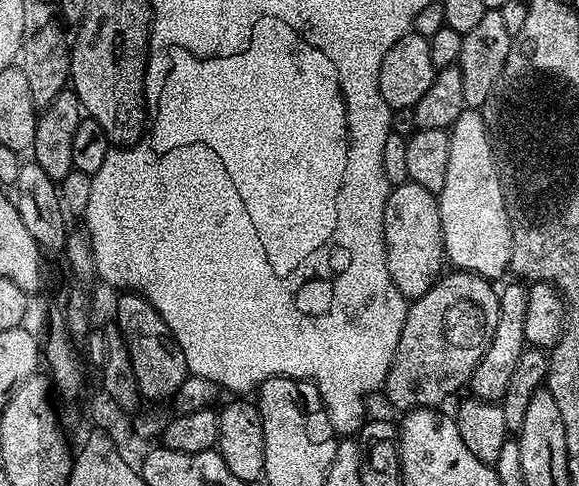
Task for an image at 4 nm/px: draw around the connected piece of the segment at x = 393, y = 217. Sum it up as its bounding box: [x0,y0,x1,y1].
[384,181,446,301]

